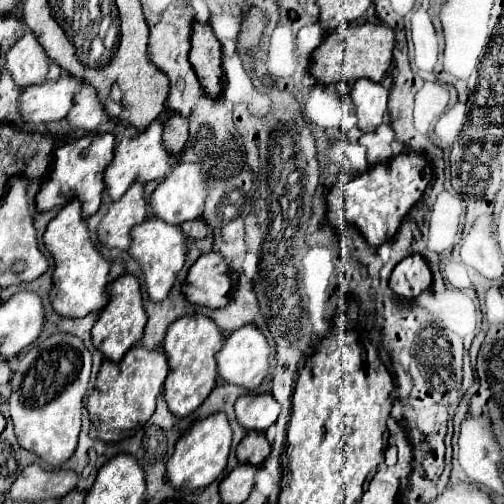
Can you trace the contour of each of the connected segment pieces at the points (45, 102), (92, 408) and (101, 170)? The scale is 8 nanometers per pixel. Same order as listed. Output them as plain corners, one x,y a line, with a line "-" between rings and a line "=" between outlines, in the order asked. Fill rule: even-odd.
61,75
57,81
45,81
43,85
25,87
19,101
19,111
23,113
23,119
31,123
65,119
79,85
79,79
71,75
=
135,345
119,363
105,359
99,369
95,389
87,399
93,437
101,441
121,441
139,425
145,425
155,411
155,399
163,389
167,373
169,365
161,347
145,349
143,345
=
89,133
79,137
55,151
55,165
51,175
45,179
41,191
37,193
37,209
49,211
53,207
63,207
71,199
79,199
83,205
83,217
93,215
99,209
101,195
105,191
105,169
113,161
115,137
111,133

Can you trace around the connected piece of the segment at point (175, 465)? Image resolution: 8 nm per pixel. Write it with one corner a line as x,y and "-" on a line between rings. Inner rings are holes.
213,413
207,419
197,421
177,443
171,459
167,461
167,479
173,487
181,485
189,489
203,489
213,483
227,467
227,455
231,449
231,425
225,413

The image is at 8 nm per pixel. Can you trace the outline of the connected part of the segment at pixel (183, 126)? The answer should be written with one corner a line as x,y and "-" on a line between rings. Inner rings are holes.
173,115
165,123
163,141
165,141
165,147
169,153
179,155
183,151
183,145
187,143
187,131
189,131
189,121
181,115

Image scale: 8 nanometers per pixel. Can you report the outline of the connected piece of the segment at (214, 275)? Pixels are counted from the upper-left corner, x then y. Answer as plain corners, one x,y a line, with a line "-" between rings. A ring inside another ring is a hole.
217,251
201,255
189,269
183,293
187,301
211,309
227,305
227,295
233,283
229,277
229,265
225,257

